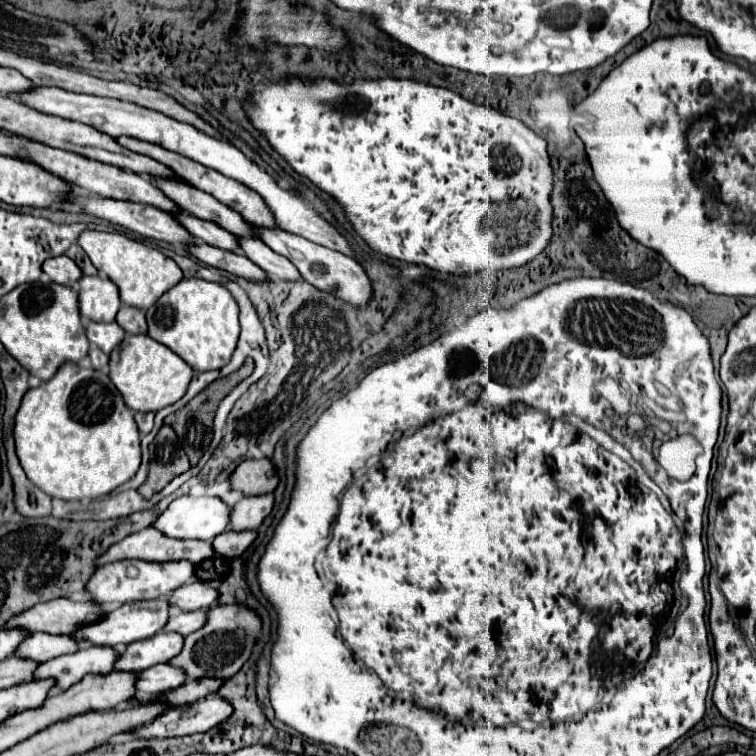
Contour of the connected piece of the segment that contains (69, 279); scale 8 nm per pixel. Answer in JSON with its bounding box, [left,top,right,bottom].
[42,256,80,286]

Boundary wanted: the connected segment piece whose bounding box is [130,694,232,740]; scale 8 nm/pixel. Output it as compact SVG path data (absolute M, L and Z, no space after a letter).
M210 694L184 708L168 708L150 724L130 730L138 738L172 738L194 732L206 732L208 728L224 722L232 714L232 706L218 694Z

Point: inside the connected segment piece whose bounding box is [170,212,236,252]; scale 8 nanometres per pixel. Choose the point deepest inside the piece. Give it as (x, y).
(204, 230)

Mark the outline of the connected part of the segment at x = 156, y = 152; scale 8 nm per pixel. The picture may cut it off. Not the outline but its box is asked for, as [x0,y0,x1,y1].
[116,136,276,228]

